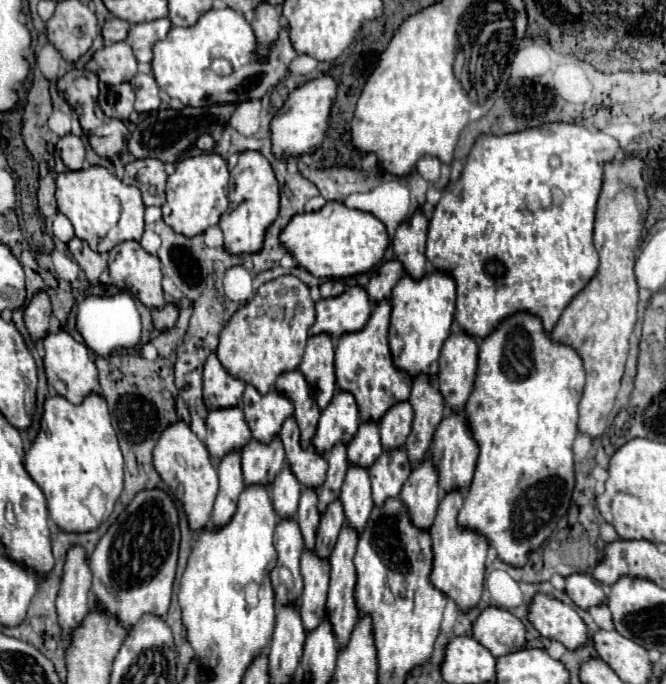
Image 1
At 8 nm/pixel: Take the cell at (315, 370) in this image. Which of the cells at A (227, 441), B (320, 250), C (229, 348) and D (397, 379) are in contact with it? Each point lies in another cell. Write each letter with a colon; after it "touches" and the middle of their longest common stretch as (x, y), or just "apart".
A: apart
B: apart
C: touches (303, 351)
D: touches (334, 364)

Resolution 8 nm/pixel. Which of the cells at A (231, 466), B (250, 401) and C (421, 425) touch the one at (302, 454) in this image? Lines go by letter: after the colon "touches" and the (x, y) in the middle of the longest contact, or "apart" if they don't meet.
A: apart
B: touches (283, 423)
C: apart

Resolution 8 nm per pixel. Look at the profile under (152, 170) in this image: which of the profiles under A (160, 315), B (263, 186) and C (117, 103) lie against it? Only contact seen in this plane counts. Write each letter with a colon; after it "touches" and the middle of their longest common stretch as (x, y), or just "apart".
A: apart
B: apart
C: apart

